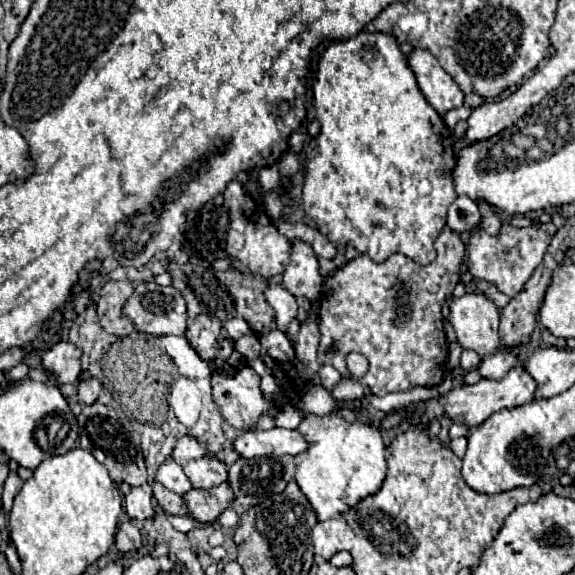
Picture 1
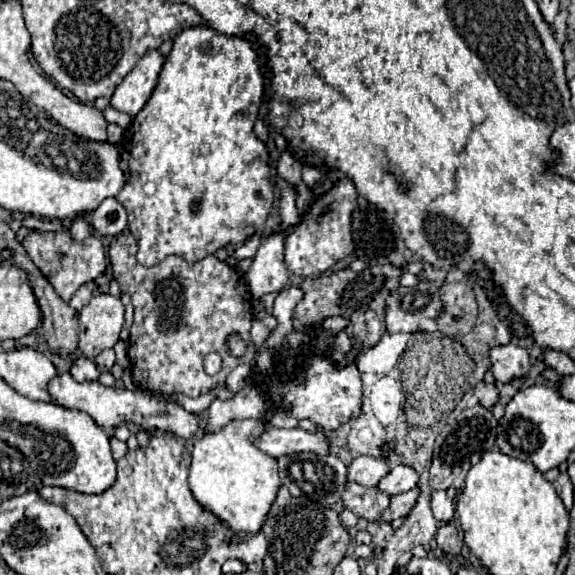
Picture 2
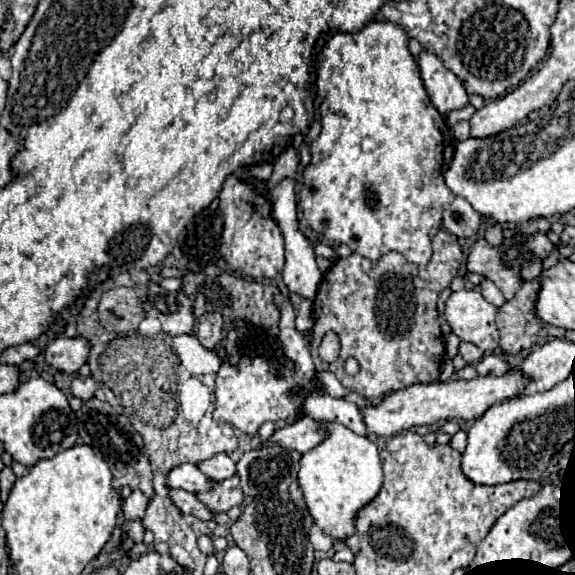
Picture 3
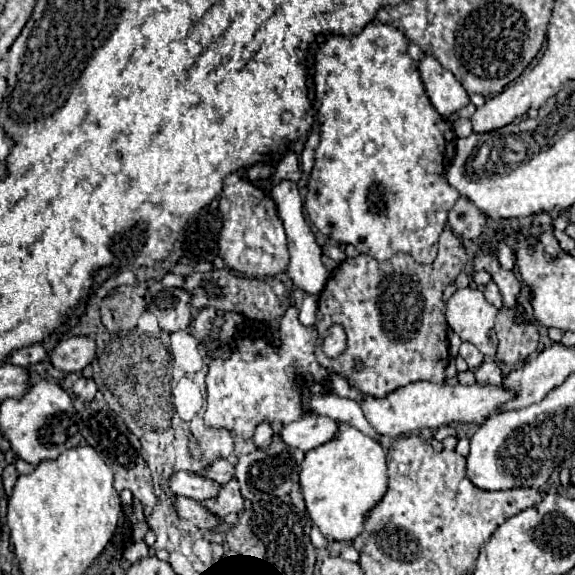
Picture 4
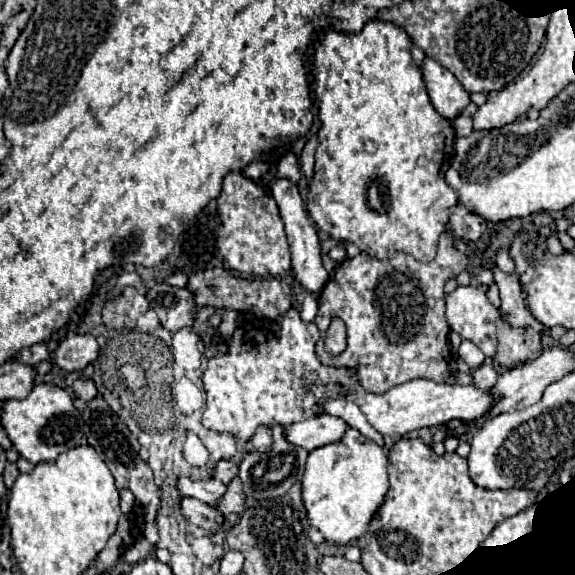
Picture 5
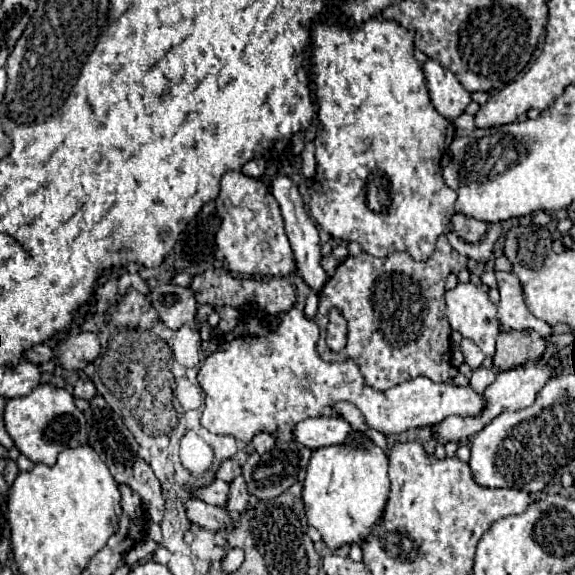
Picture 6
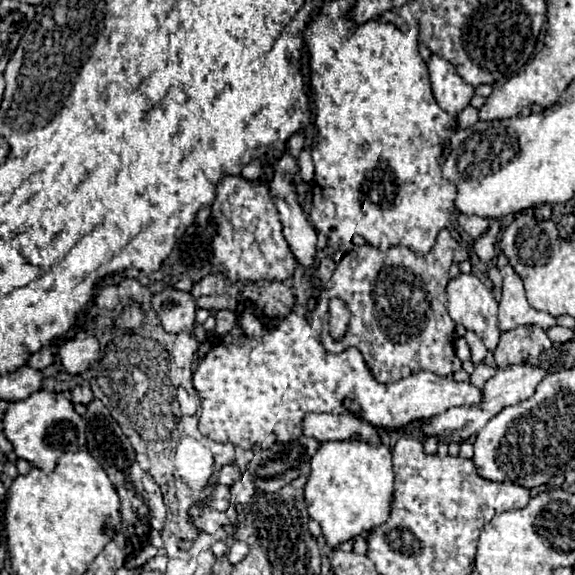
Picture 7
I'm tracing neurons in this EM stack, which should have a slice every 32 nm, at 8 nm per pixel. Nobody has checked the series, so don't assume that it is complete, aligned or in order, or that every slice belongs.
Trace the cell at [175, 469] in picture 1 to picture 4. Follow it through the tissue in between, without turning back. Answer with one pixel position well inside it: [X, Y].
[185, 483]

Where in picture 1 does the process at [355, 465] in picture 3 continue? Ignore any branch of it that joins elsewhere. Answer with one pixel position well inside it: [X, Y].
[346, 461]

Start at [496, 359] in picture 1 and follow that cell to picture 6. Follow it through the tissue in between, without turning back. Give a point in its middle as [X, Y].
[483, 377]

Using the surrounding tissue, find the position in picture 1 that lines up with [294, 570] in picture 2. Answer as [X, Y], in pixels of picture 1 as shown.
[284, 565]

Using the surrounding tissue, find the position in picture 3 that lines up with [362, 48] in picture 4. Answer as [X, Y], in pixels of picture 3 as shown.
[365, 43]

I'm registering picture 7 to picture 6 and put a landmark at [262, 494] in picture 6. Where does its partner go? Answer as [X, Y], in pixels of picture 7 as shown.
[264, 488]

